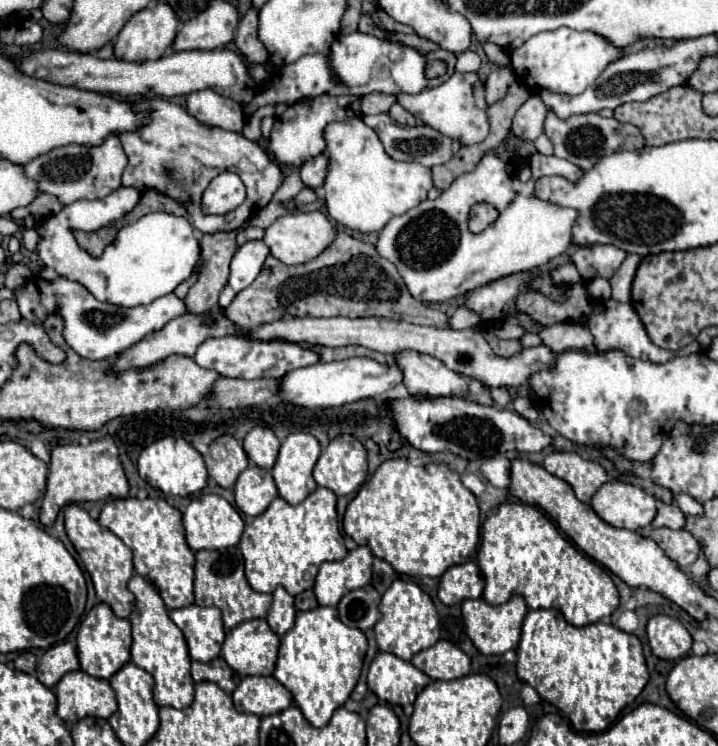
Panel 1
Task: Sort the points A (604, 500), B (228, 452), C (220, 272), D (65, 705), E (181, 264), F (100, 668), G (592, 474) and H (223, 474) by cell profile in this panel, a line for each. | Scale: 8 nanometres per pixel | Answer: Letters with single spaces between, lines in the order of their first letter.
A
B H
C
D
E
F
G

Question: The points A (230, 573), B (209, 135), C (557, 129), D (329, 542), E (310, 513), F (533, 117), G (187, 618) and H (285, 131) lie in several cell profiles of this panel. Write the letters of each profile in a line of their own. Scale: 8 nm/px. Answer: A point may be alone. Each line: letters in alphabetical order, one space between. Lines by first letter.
A
B
C
D E
F
G
H

